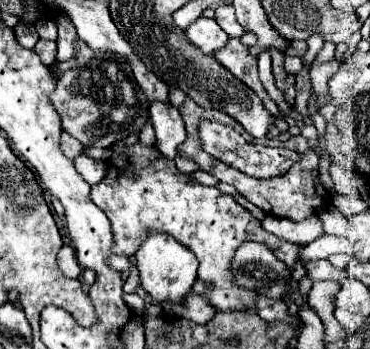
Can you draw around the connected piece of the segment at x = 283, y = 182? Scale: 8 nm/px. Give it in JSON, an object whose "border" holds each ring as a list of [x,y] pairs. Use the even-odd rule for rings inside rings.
{"border":[[[187,99],[179,111],[181,111],[183,121],[185,121],[185,125],[187,125],[187,139],[185,139],[183,145],[179,145],[179,153],[191,157],[203,171],[215,175],[219,181],[231,183],[245,199],[249,199],[253,205],[261,207],[266,214],[277,215],[277,217],[287,217],[287,219],[293,219],[293,221],[301,221],[301,219],[305,219],[305,217],[317,213],[317,211],[323,207],[323,201],[327,199],[327,189],[319,183],[319,157],[317,157],[317,153],[309,147],[307,139],[303,139],[303,136],[292,136],[286,142],[269,139],[268,137],[260,139],[254,138],[246,131],[243,131],[243,127],[241,127],[235,119],[229,119],[229,115],[225,115],[225,113],[221,113],[221,111],[207,111],[207,109],[199,107],[197,103],[191,103],[191,99]],[[201,119],[209,119],[209,121],[217,121],[217,123],[229,125],[229,127],[233,127],[237,133],[241,133],[249,143],[269,147],[285,147],[297,151],[301,157],[299,157],[299,161],[297,161],[285,175],[279,175],[279,177],[275,177],[275,179],[255,179],[255,177],[249,177],[249,175],[241,173],[239,169],[235,169],[235,167],[231,167],[231,165],[225,165],[225,163],[213,159],[211,155],[207,155],[207,153],[203,151],[201,139],[199,139],[199,121],[201,121]]]}

